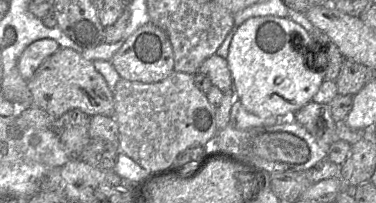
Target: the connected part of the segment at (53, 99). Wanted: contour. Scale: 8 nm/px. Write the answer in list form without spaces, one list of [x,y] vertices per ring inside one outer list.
[[[59,48],[46,58],[36,70],[27,87],[31,93],[31,105],[44,110],[57,119],[70,110],[80,110],[92,117],[113,117],[114,94],[104,77],[95,70],[93,62],[69,48]]]

